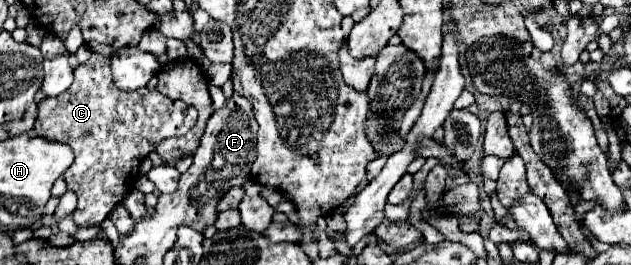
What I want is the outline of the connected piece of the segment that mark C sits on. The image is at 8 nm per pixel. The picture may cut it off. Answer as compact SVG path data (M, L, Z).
M91 53L89 61L75 69L75 79L65 93L47 97L39 103L35 133L41 137L55 135L55 139L65 141L73 149L75 163L63 177L79 199L73 221L79 227L87 227L103 221L135 187L139 179L139 159L143 161L163 139L183 137L193 129L197 118L195 107L163 97L157 89L151 91L143 87L133 93L119 91L113 85L109 57Z

